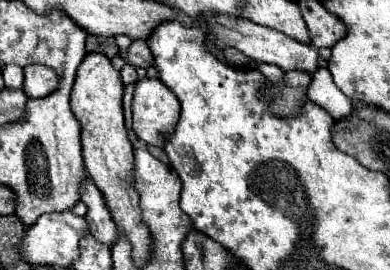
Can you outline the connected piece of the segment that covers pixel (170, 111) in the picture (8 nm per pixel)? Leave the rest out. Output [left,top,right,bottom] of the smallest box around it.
[132,78,180,148]

